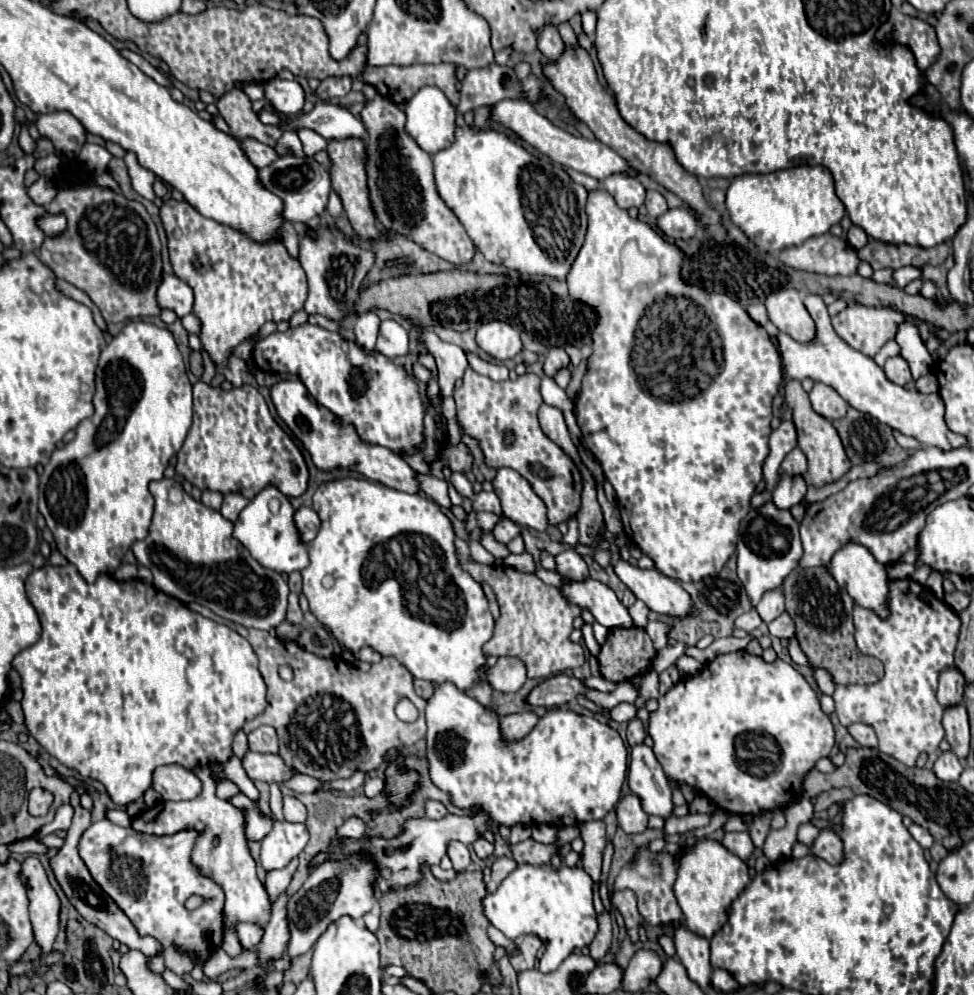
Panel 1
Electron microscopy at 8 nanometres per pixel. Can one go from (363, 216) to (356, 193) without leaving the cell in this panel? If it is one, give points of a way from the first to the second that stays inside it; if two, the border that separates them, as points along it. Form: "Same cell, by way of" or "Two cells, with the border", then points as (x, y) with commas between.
Same cell, by way of (364, 205)

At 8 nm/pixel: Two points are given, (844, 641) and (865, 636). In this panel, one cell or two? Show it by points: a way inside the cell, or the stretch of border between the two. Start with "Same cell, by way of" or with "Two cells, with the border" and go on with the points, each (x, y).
Two cells, with the border (837, 685), (873, 684), (881, 680), (885, 674), (884, 665), (880, 660), (863, 655), (855, 645), (855, 628), (853, 623), (855, 604)

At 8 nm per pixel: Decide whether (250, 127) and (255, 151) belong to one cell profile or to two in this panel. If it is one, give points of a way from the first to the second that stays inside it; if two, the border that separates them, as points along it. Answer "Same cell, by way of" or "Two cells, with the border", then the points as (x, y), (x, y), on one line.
Two cells, with the border (238, 139), (254, 138), (254, 140), (258, 140), (258, 142), (262, 142), (262, 144), (267, 144), (268, 146), (274, 147)

